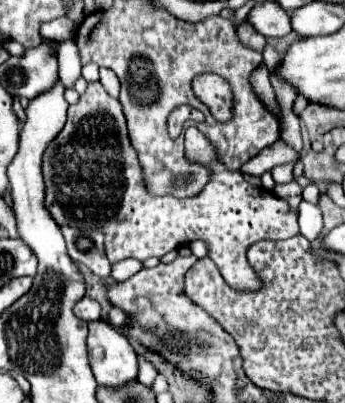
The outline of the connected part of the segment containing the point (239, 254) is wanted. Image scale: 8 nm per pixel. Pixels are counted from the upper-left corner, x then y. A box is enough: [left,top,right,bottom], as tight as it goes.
[43,82,299,292]

